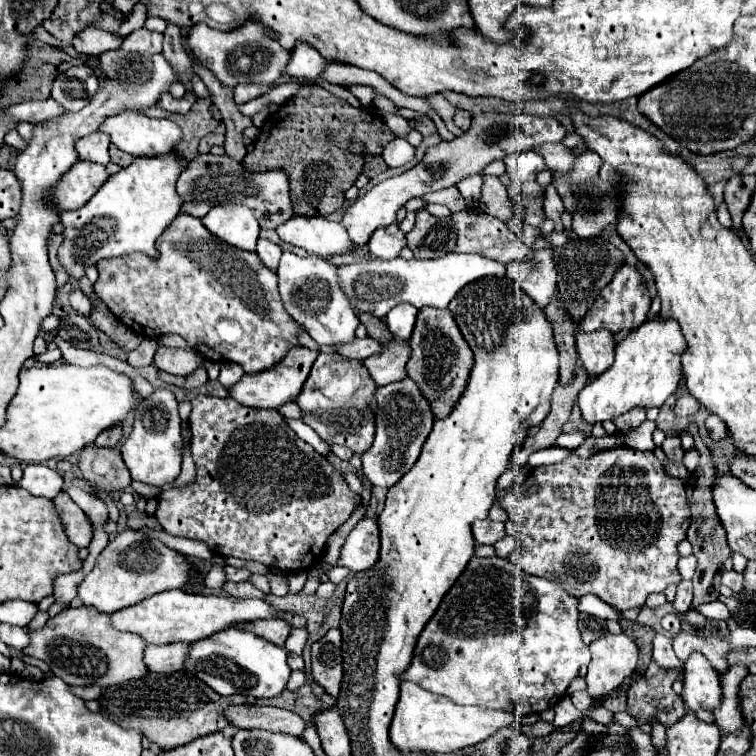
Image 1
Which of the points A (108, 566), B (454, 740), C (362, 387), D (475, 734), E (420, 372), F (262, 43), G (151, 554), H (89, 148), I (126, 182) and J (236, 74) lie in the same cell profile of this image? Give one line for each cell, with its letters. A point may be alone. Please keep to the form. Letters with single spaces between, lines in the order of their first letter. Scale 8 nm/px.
A G
B D
C
E
F J
H
I

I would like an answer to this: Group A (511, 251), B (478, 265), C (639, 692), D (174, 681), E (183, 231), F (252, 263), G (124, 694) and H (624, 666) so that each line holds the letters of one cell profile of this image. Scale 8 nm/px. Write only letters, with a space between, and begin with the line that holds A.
A
B
C
D G
E F
H

